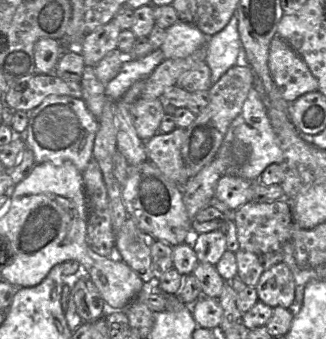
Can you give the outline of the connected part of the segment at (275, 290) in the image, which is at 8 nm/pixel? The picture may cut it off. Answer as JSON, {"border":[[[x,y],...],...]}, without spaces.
{"border":[[[283,261],[264,271],[254,288],[259,301],[271,308],[288,309],[295,300],[294,278]]]}

